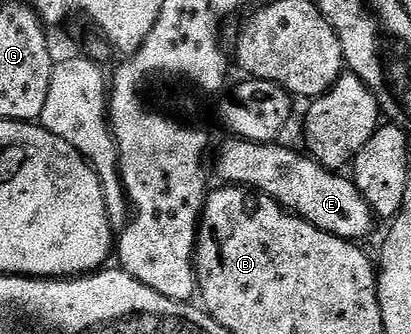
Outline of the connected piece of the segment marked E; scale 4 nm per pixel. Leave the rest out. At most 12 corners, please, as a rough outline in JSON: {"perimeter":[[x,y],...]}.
{"perimeter":[[227,141],[224,183],[338,238],[377,223],[350,177],[275,142]]}

